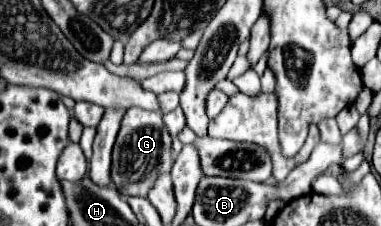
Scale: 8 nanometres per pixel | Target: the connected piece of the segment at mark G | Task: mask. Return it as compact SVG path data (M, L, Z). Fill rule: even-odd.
M129 109L121 121L121 129L113 149L111 181L121 195L145 197L159 173L171 171L171 135L167 133L161 115L145 109Z

